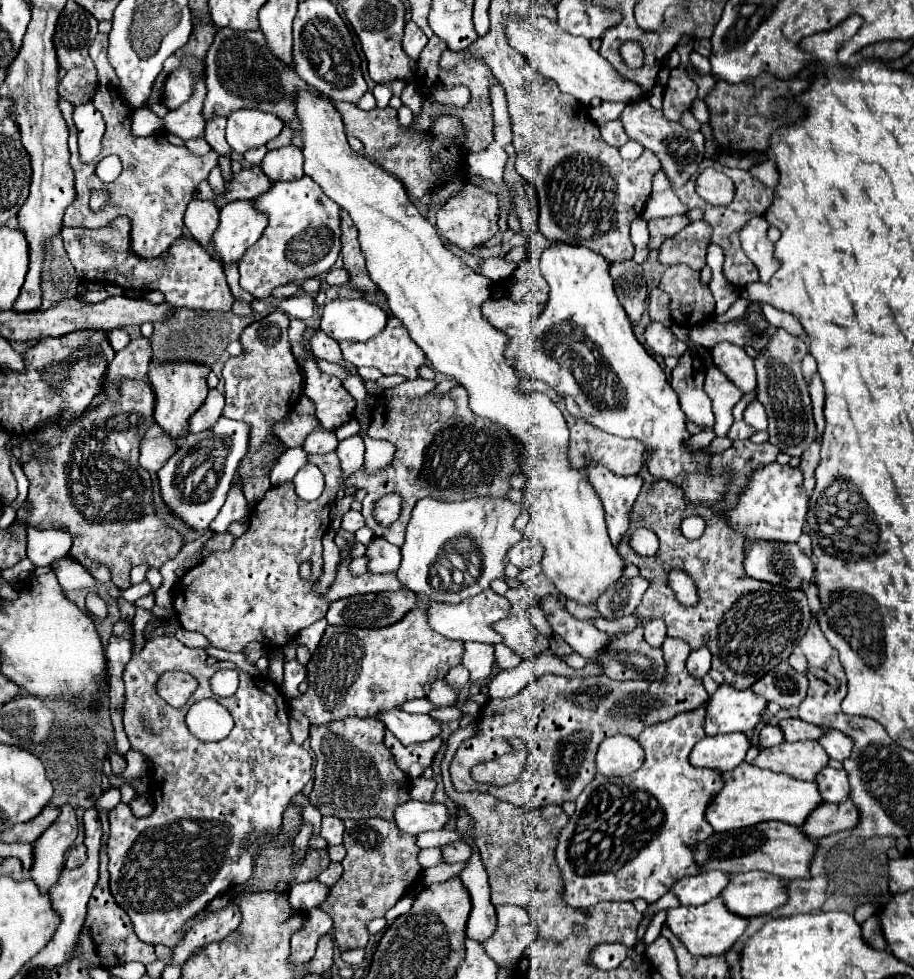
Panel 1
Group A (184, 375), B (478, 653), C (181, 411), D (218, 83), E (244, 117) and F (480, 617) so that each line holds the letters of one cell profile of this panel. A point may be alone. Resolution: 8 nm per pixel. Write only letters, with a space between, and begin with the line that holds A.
A C
B
D
E
F

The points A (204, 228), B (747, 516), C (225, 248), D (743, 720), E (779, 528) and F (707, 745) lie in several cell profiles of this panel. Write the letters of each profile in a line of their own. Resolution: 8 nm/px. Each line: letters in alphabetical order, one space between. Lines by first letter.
A
B E
C
D
F

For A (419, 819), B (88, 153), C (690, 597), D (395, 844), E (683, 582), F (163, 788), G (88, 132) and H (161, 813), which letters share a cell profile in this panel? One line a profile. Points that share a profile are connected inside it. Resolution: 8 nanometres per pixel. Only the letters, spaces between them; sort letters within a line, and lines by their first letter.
A
B G
C E
D
F H

